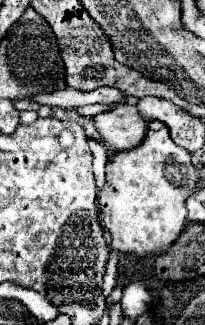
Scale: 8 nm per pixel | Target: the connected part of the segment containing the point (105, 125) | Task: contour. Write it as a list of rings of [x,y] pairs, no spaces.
[[[124,104],[110,112],[92,116],[94,128],[100,134],[100,140],[116,150],[130,150],[138,146],[146,134],[148,120],[142,118],[136,106]]]

